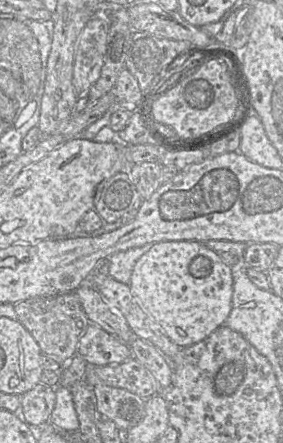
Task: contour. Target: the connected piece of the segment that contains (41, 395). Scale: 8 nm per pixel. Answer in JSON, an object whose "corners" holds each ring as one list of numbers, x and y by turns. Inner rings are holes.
{"corners":[[38,383,31,390,19,395,19,416,25,423,38,427,49,422,56,402,55,388]]}

